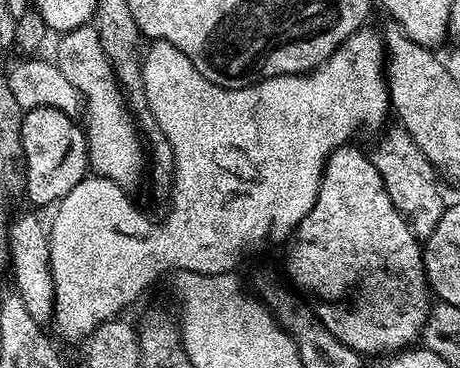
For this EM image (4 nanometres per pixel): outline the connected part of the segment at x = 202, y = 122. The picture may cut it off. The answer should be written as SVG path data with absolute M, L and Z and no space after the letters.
M365 25L359 31L354 32L347 41L335 51L325 63L312 71L306 71L302 75L282 75L280 77L270 77L260 83L252 83L248 87L223 87L214 85L194 69L190 57L182 53L174 45L170 45L161 39L155 40L151 44L152 48L145 50L142 55L142 81L144 82L144 96L148 102L148 107L153 115L163 117L172 115L172 131L170 127L170 138L174 157L176 158L176 173L174 176L174 186L170 196L172 208L168 211L168 216L164 219L164 224L159 227L156 223L151 223L134 204L128 200L129 192L120 187L114 181L103 179L95 173L89 174L81 183L74 185L66 197L55 204L52 215L52 227L47 228L48 245L50 247L50 269L52 270L52 280L54 281L54 297L56 306L54 308L54 324L56 331L64 339L87 340L92 334L92 330L98 325L102 325L107 319L115 319L121 314L123 307L128 307L163 271L179 273L182 271L193 271L199 275L222 275L235 272L236 266L243 261L247 255L256 255L259 251L267 249L271 243L283 244L291 236L292 232L314 209L314 201L318 197L320 182L324 176L324 162L334 153L334 149L345 146L348 139L359 127L380 127L385 126L384 118L390 115L390 94L389 79L386 74L386 48L381 32L371 31L371 26Z

